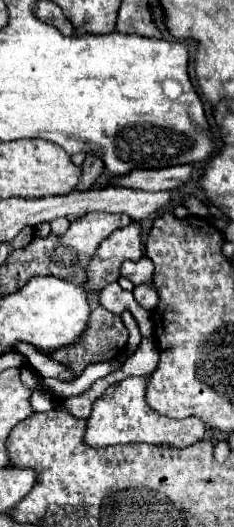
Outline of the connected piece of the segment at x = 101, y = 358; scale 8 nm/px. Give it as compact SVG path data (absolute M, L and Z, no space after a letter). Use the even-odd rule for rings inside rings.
M97 306L91 312L83 336L77 342L51 352L51 358L73 368L73 372L79 376L89 364L113 360L117 350L123 350L127 346L127 338L129 332L121 316L105 310L103 306Z

